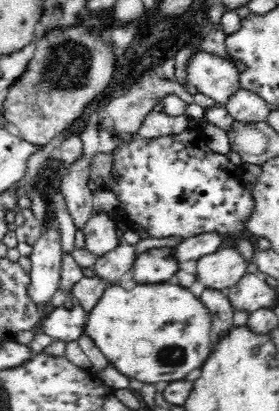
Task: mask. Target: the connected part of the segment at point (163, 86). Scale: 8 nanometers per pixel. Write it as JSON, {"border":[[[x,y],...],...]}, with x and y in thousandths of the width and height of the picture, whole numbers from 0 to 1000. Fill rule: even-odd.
{"border":[[[559,168],[541,178],[523,178],[523,182],[473,212],[459,229],[437,231],[437,236],[398,238],[362,255],[333,282],[333,287],[344,290],[355,324],[394,324],[401,333],[434,333],[434,338],[452,341],[466,338],[466,333],[491,333],[502,309],[516,304],[516,285],[559,263],[559,241],[570,236],[584,238],[602,226],[638,229],[638,234],[663,246],[670,258],[699,253],[688,229],[663,221],[663,217],[624,195],[581,195],[581,182],[573,182],[566,168]]]}

